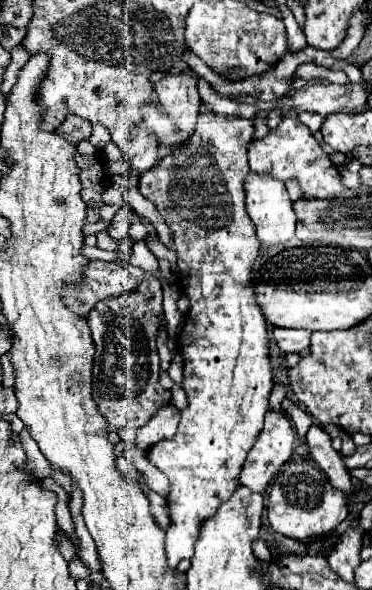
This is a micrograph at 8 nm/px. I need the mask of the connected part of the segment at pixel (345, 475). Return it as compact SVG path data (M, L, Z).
M311 425L307 431L307 445L311 451L311 459L323 469L329 481L333 481L337 489L341 489L343 493L351 497L349 509L353 509L355 501L353 501L353 491L351 491L351 477L341 455L331 447L331 437L319 425Z

